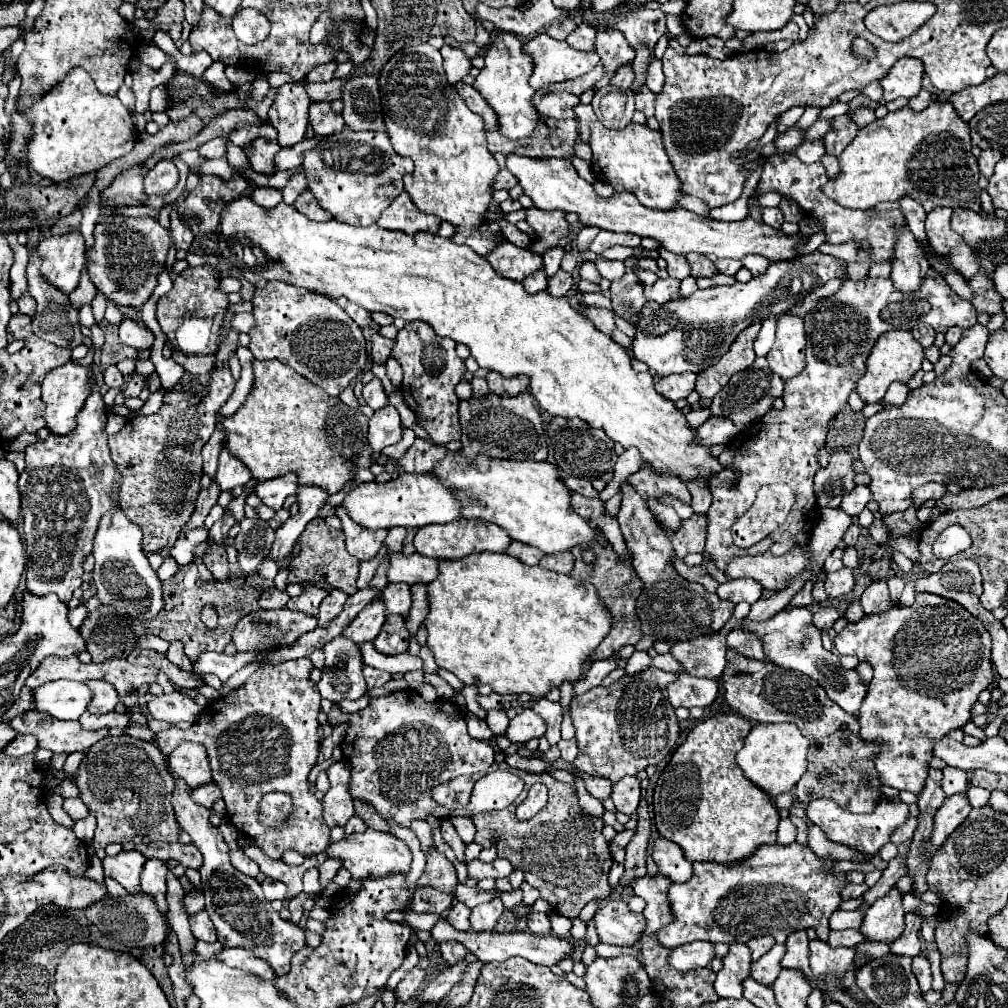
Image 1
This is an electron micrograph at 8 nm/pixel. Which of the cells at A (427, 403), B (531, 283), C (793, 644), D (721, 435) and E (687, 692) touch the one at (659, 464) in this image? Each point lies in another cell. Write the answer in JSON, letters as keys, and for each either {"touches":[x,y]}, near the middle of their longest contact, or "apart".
{"A":{"touches":[433,330]},"B":{"touches":[530,292]},"C":"apart","D":{"touches":[697,443]},"E":"apart"}

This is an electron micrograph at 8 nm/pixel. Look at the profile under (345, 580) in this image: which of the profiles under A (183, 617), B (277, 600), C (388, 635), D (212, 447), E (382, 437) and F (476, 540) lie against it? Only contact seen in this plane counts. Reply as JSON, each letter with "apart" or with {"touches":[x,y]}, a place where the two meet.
{"A":"apart","B":"apart","C":"apart","D":"apart","E":"apart","F":"apart"}

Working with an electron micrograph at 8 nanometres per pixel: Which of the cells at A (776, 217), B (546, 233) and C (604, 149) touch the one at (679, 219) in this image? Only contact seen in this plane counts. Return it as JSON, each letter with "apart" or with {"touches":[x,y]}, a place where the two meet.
{"A":{"touches":[770,226]},"B":{"touches":[549,210]},"C":{"touches":[643,204]}}

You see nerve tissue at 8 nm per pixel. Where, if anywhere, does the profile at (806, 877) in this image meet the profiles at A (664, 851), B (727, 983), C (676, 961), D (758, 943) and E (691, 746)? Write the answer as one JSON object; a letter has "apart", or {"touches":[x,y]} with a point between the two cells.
{"A":{"touches":[688,880]},"B":{"touches":[738,941]},"C":{"touches":[691,941]},"D":{"touches":[762,934]},"E":{"touches":[738,860]}}

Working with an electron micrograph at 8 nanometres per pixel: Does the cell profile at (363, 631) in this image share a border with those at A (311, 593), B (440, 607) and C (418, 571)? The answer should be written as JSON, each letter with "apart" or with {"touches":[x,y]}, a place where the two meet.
{"A":"apart","B":"apart","C":"apart"}

